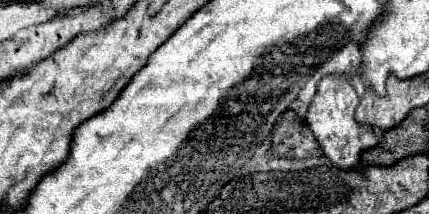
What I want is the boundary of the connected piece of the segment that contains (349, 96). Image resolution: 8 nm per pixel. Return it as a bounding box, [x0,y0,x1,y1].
[307,74,379,172]

